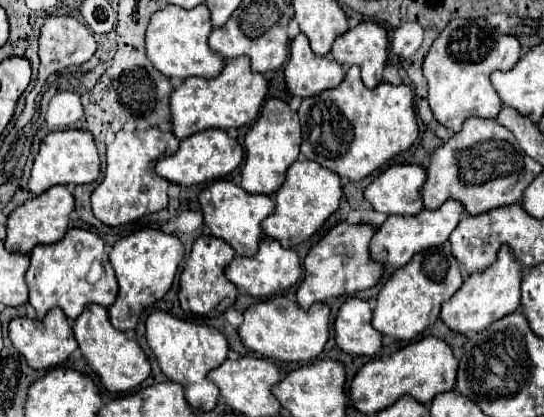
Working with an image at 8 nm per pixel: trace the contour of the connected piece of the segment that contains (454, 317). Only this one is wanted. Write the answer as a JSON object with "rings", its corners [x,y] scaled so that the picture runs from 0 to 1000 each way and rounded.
{"rings":[[[923,592],[912,635],[904,635],[897,655],[875,655],[875,664],[860,664],[849,679],[849,688],[835,703],[835,712],[813,731],[809,765],[824,779],[824,789],[838,799],[879,799],[893,789],[901,775],[945,751],[956,736],[956,669],[960,640],[949,635],[949,626],[941,626],[934,592]]]}

